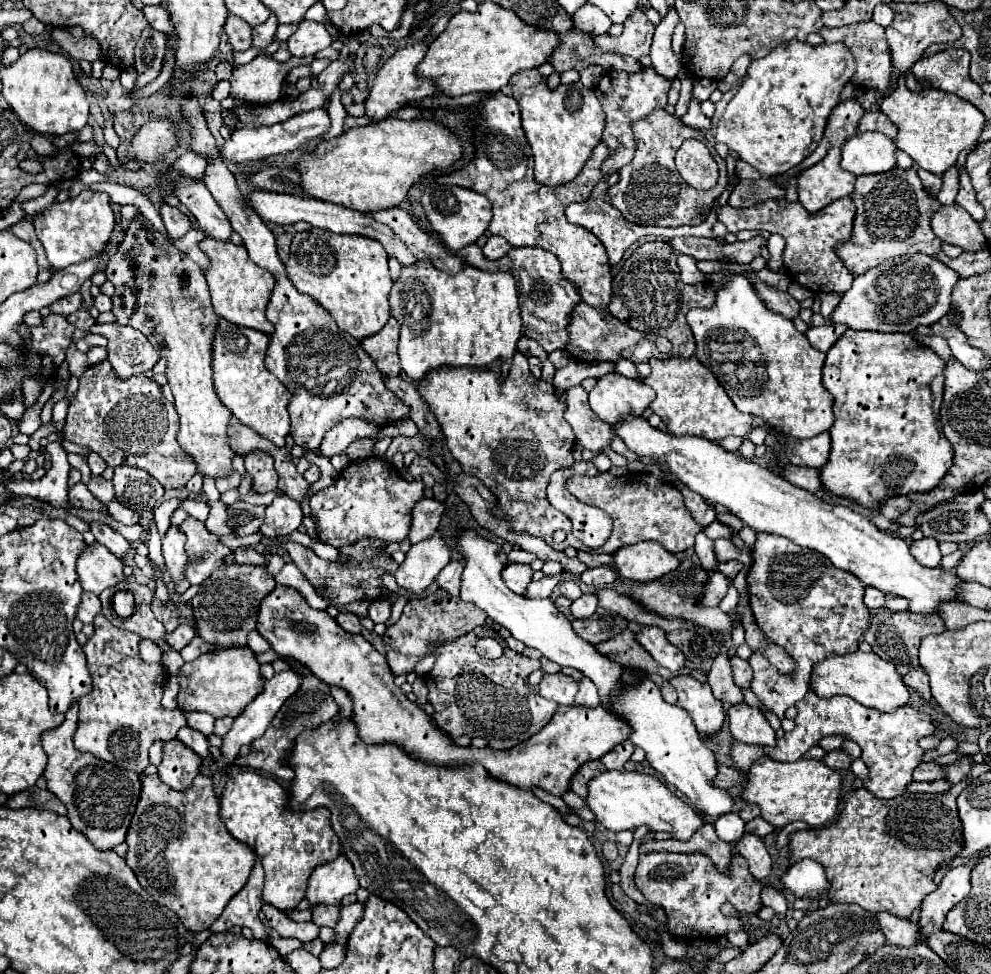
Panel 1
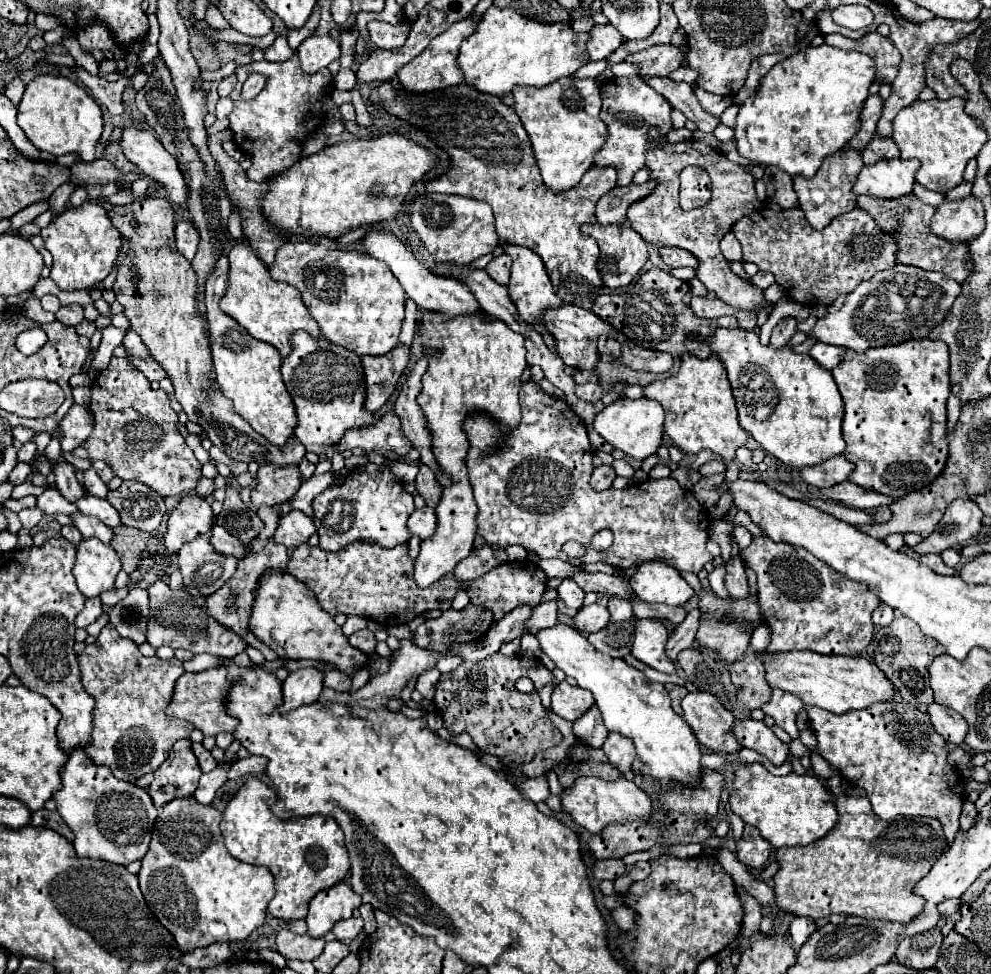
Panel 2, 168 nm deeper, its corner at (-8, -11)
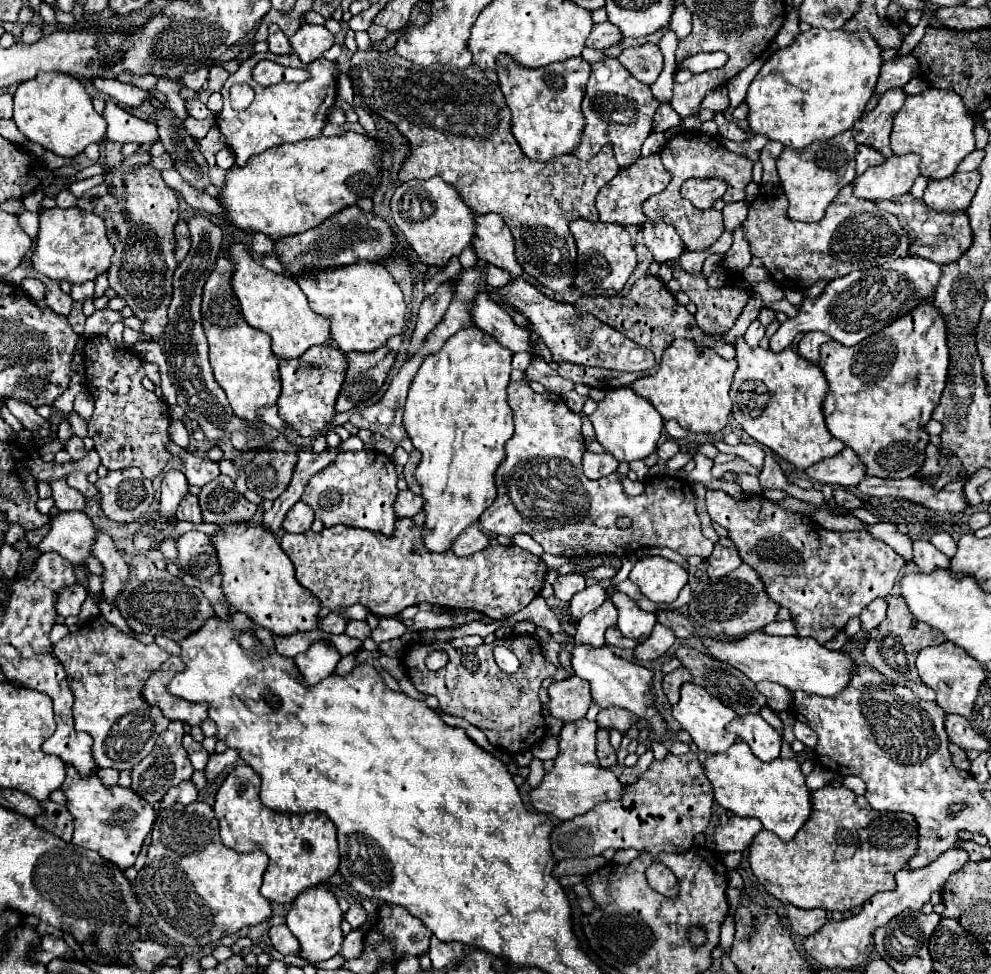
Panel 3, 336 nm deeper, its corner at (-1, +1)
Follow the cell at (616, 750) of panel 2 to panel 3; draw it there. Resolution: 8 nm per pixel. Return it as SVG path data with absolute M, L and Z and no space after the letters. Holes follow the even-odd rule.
M601 709L597 715L597 723L603 729L617 729L621 735L625 735L625 731L631 725L631 717L627 717L627 713L619 713L619 709Z

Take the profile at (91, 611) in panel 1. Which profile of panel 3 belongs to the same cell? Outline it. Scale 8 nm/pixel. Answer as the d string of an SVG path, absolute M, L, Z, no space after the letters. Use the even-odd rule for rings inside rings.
M75 583L67 589L63 589L63 593L59 593L59 601L57 601L57 613L63 617L69 615L79 615L81 613L81 605L87 597L87 591L83 585Z

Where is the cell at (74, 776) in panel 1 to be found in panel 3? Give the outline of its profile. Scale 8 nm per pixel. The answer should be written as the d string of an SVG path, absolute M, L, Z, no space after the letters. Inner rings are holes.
M65 765L65 771L67 779L63 781L61 791L67 797L65 805L75 821L75 833L71 841L75 845L97 851L107 861L121 865L121 869L131 867L141 851L143 839L151 831L151 825L155 821L155 809L147 805L147 801L139 797L131 787L107 787L97 771L89 777L83 777L73 765Z

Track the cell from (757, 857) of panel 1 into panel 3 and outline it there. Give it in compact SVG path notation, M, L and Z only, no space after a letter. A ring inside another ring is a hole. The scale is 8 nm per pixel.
M731 817L727 827L715 829L715 849L721 853L745 851L751 845L751 839L763 829L759 819L751 817Z

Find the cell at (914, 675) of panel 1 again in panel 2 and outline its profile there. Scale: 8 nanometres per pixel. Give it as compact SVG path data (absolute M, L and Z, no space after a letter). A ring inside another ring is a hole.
M932 703L932 705L928 705L928 715L932 719L936 733L940 733L950 745L964 743L964 737L968 733L968 725L958 713L954 713L952 709L948 709L944 705Z

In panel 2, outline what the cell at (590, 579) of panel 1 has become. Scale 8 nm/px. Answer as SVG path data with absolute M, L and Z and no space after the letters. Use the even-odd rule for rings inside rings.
M610 597L608 613L610 613L610 621L628 621L628 619L632 619L632 605L626 599Z

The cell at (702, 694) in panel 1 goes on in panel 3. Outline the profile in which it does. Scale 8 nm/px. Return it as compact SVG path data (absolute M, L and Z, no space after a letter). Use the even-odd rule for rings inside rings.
M683 683L681 687L681 699L677 705L673 705L673 717L681 723L681 727L693 737L695 745L701 751L707 753L721 753L725 751L731 743L735 743L735 735L729 733L725 727L731 719L735 719L735 711L725 707L719 699L709 695L703 687L695 683Z

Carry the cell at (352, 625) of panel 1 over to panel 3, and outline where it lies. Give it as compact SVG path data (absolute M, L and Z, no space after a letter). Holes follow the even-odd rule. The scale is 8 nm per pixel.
M349 621L345 633L349 637L357 637L357 639L365 641L367 637L371 637L371 627L367 625L367 621Z

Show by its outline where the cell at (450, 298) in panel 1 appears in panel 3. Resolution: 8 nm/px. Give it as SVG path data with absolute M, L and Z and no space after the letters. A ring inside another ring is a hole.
M465 327L449 337L441 351L425 357L411 383L403 425L415 449L419 449L423 455L415 469L415 477L421 483L421 495L425 499L425 529L421 539L427 551L449 551L455 537L475 523L495 499L493 475L505 457L505 441L513 433L513 413L507 403L511 357L511 349L503 347L495 337L491 337L491 333L485 333L479 327Z

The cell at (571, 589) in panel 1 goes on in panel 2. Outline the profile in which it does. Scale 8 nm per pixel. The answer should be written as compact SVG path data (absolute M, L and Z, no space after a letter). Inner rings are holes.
M564 579L558 587L558 599L570 609L580 609L584 603L584 591L572 579Z

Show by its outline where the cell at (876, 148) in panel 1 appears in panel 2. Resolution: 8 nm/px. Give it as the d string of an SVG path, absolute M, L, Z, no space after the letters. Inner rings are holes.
M914 159L878 161L876 165L862 167L852 191L856 195L872 195L878 199L904 197L912 193L912 187L916 183L916 171L918 161Z

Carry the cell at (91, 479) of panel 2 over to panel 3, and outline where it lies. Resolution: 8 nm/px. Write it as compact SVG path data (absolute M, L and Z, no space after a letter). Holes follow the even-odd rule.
M73 435L73 437L65 443L65 451L71 455L71 461L79 461L79 459L83 459L85 453L87 453L87 449L85 449L85 445L83 445L83 439L77 437L77 435Z

